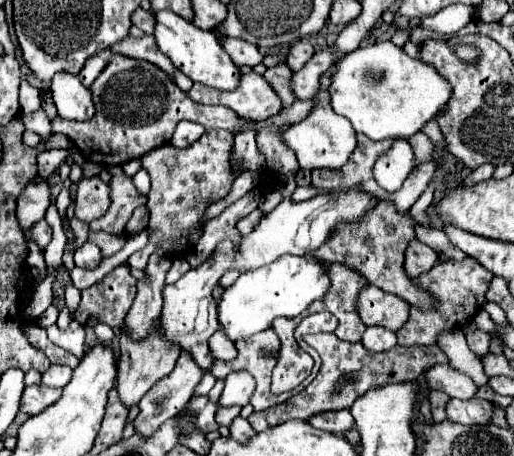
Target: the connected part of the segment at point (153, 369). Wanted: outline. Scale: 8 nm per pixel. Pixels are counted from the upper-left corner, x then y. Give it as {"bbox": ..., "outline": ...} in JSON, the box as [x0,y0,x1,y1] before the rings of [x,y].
{"bbox":[117,334,179,408],"outline":[[[127,334],[121,336],[121,352],[119,352],[119,376],[117,376],[117,392],[119,392],[119,400],[125,408],[131,408],[133,404],[137,404],[155,382],[159,382],[161,378],[165,378],[173,368],[175,362],[179,358],[179,346],[169,344],[167,338],[155,334],[155,338],[145,338],[143,342],[131,342],[131,338],[127,338]]]}

